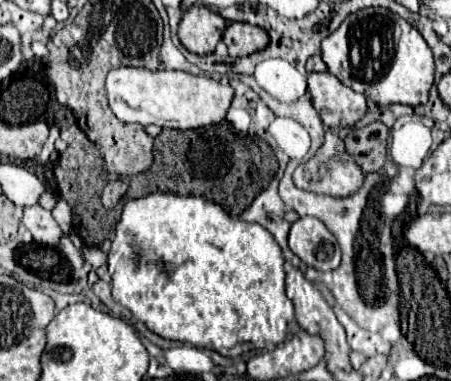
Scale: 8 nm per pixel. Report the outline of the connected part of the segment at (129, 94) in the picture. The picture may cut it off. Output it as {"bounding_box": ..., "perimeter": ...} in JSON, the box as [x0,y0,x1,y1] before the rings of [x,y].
{"bounding_box":[107,66,233,130],"perimeter":[[[131,66],[113,68],[107,74],[107,98],[113,114],[121,122],[137,122],[143,126],[157,124],[161,128],[179,130],[217,124],[225,118],[233,100],[233,88],[229,84],[221,84],[207,76],[173,71],[176,70],[167,70],[163,66],[157,72]]]}

